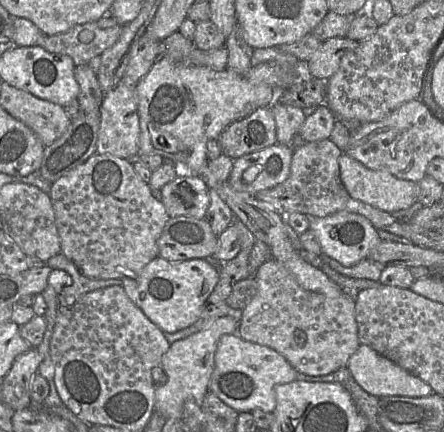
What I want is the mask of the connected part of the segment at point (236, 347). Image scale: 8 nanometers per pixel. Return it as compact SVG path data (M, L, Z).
M237 333L228 334L223 335L218 342L209 391L239 413L255 409L273 413L276 407L275 387L295 381L297 374L290 363L274 349L246 341Z

